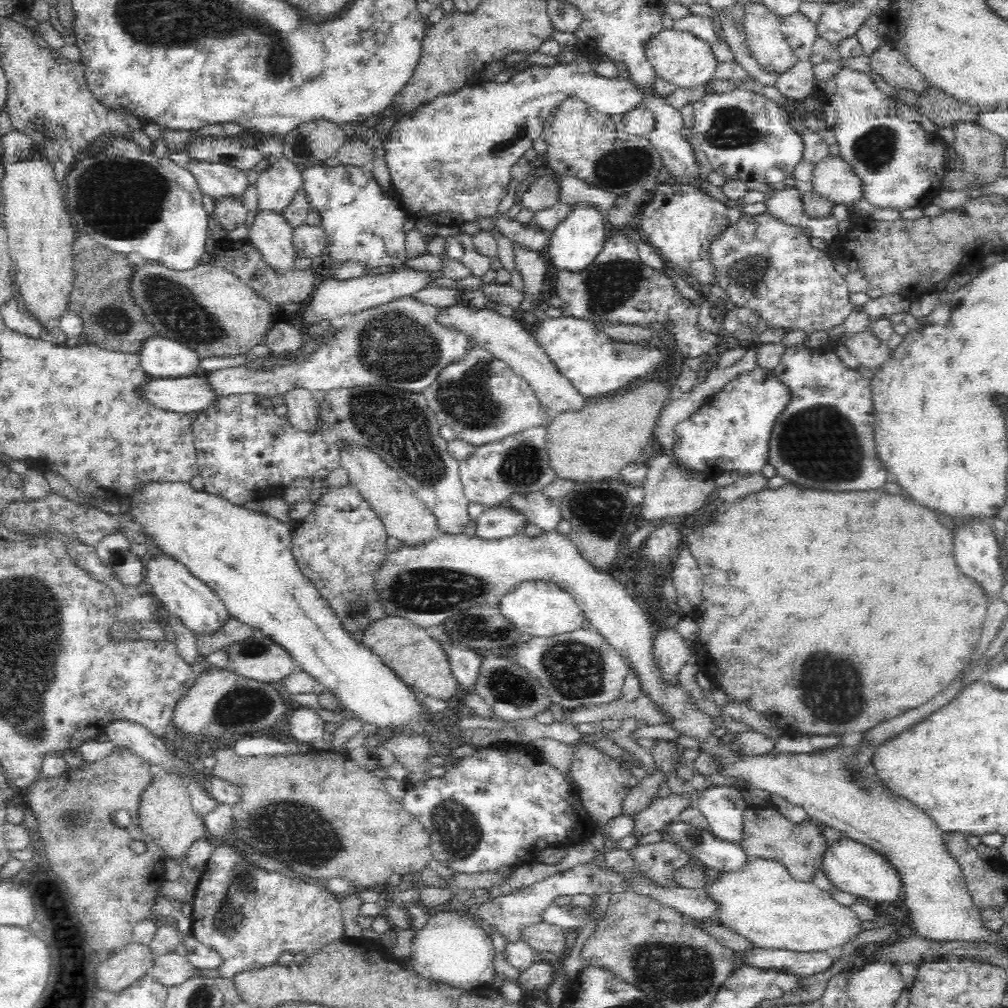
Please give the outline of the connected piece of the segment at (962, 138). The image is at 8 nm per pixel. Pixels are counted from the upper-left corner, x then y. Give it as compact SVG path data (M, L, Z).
M964 122L964 124L956 126L953 130L956 152L962 159L964 171L974 172L976 178L978 178L978 182L986 185L994 184L996 180L1004 178L1004 172L1006 172L1004 150L1006 148L997 135L980 126L980 124L972 124L971 122Z

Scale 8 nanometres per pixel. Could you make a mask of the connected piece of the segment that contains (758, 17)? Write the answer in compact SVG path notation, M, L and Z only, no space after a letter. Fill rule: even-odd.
M761 3L744 6L742 27L746 46L764 72L784 74L798 62L782 34L781 18Z

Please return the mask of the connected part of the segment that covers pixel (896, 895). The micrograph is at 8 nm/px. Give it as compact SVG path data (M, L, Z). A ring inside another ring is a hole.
M840 839L831 842L831 848L822 859L823 870L836 889L855 895L875 906L886 905L903 898L904 886L899 871L888 859L862 842Z

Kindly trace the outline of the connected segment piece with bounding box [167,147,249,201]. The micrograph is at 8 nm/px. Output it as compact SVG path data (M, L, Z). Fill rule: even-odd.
M174 147L167 157L178 166L191 171L202 194L208 194L215 201L220 197L242 198L248 188L246 171L236 167L224 163L196 162L181 149Z

